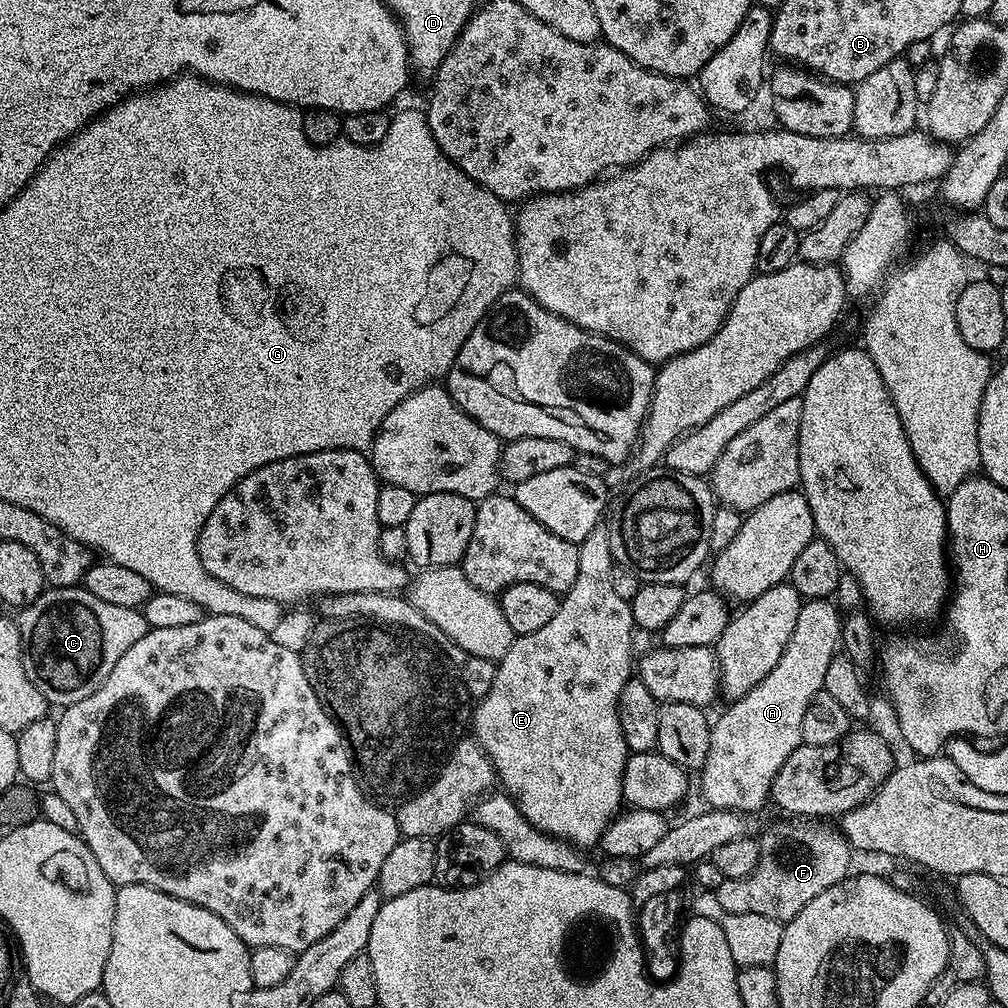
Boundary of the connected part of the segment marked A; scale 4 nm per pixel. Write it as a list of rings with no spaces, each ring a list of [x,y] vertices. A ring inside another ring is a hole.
[[[831,599],[804,600],[798,610],[798,626],[794,626],[794,634],[790,634],[790,642],[778,658],[778,666],[751,688],[741,700],[733,700],[728,709],[720,717],[711,721],[710,754],[706,754],[700,776],[700,788],[704,791],[705,805],[725,812],[759,813],[760,807],[769,803],[772,795],[772,783],[782,770],[782,762],[794,754],[804,743],[802,738],[802,718],[806,718],[806,710],[812,699],[823,692],[826,682],[826,670],[830,670],[830,662],[841,647],[842,612]]]

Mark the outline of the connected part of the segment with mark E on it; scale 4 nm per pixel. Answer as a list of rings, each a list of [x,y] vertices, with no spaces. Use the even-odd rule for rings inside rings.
[[[602,522],[594,530],[590,530],[590,534],[586,534],[586,538],[578,546],[578,578],[574,578],[574,586],[563,593],[558,614],[554,614],[554,618],[550,618],[550,622],[546,622],[542,630],[534,630],[534,634],[516,636],[513,639],[504,657],[496,664],[494,686],[490,686],[486,695],[479,697],[477,704],[480,705],[477,708],[475,705],[470,712],[471,735],[480,743],[480,749],[490,758],[499,787],[518,806],[518,810],[522,810],[522,814],[534,827],[542,830],[547,836],[564,840],[581,850],[595,849],[604,831],[621,811],[624,800],[622,788],[624,767],[630,755],[626,742],[622,738],[622,722],[618,722],[618,698],[622,694],[622,686],[626,686],[626,682],[634,676],[634,656],[632,660],[634,625],[631,603],[618,598],[618,593],[610,582],[613,567],[608,524]]]

